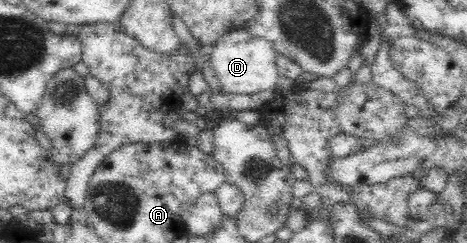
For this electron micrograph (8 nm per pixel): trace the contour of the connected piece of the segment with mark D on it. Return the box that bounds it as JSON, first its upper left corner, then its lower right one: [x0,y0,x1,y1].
[210,28,280,94]

